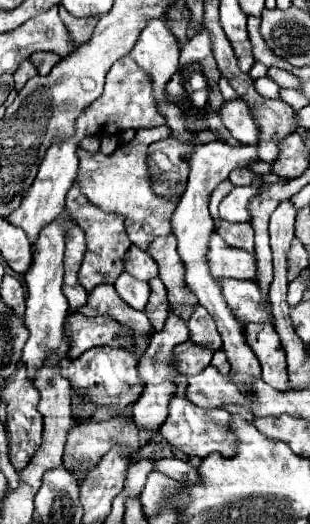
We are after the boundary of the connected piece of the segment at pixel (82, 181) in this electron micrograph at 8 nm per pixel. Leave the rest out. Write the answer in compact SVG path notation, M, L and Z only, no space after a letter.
M165 127L139 129L129 143L119 145L111 155L89 153L83 149L77 151L79 171L75 183L79 185L79 191L89 203L101 207L105 213L123 215L131 243L143 251L147 251L155 237L171 233L171 215L175 209L175 203L167 203L153 193L151 177L147 173L147 147L159 139L165 139Z

